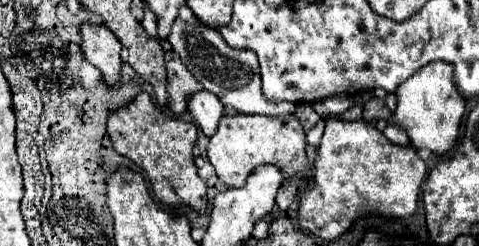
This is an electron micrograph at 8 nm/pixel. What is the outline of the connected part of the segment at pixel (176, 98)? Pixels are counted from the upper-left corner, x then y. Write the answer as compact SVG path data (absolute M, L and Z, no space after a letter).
M166 51L166 71L168 71L168 109L176 115L182 115L186 111L186 97L200 91L202 85L192 77L192 73L182 65L176 53Z

